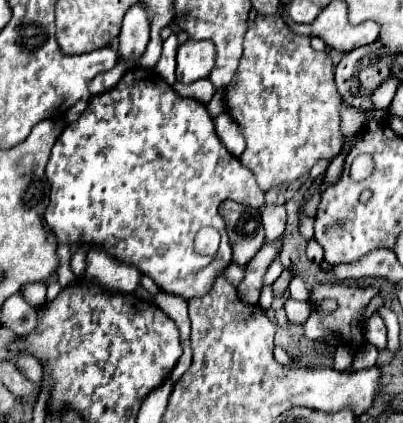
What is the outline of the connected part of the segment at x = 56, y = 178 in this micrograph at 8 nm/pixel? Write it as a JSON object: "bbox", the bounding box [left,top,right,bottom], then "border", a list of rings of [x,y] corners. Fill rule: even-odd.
{"bbox":[44,68,264,300],"border":[[[152,68],[128,70],[112,90],[90,98],[88,108],[82,112],[82,116],[76,122],[68,124],[66,130],[56,140],[56,144],[52,148],[52,154],[50,154],[50,160],[48,160],[48,166],[46,166],[46,176],[48,176],[48,182],[50,182],[50,204],[44,212],[44,220],[48,222],[48,226],[52,228],[52,232],[56,234],[60,244],[86,242],[86,244],[92,244],[92,246],[100,246],[100,248],[108,250],[108,254],[112,254],[112,258],[116,258],[120,262],[126,262],[130,266],[136,266],[142,274],[148,274],[160,286],[160,290],[164,290],[168,294],[182,296],[186,300],[202,298],[208,292],[208,288],[212,288],[212,282],[216,280],[216,276],[232,262],[232,248],[228,246],[226,228],[224,228],[224,220],[218,214],[218,206],[224,200],[238,200],[238,204],[244,204],[244,206],[250,206],[250,208],[260,208],[264,204],[264,192],[256,184],[256,178],[254,178],[252,170],[242,166],[242,162],[234,154],[230,154],[226,150],[226,146],[220,142],[220,138],[214,130],[214,122],[212,122],[206,106],[202,102],[194,100],[194,98],[180,98],[172,90],[172,86],[166,84],[166,80],[158,72],[154,72]],[[204,226],[214,226],[222,234],[220,248],[214,256],[200,256],[194,250],[194,236]]]}

